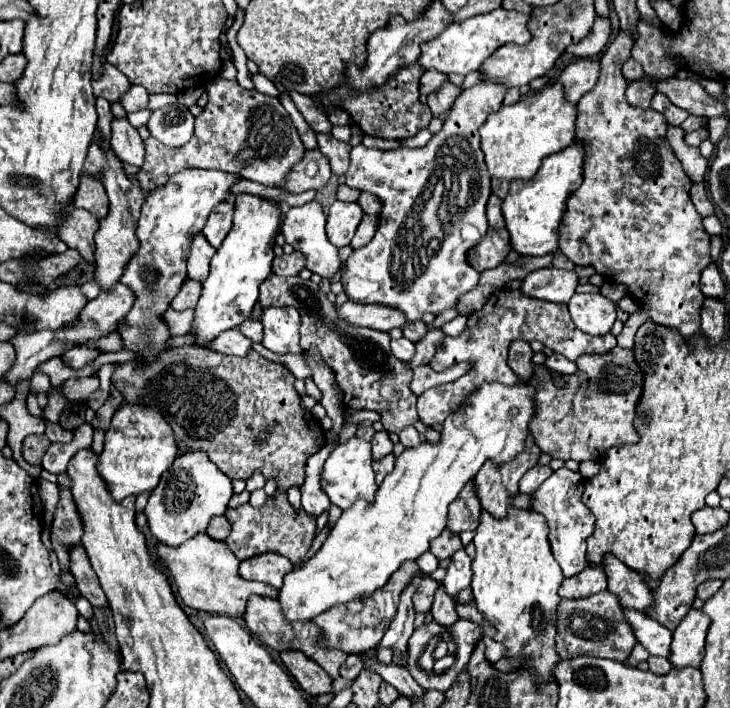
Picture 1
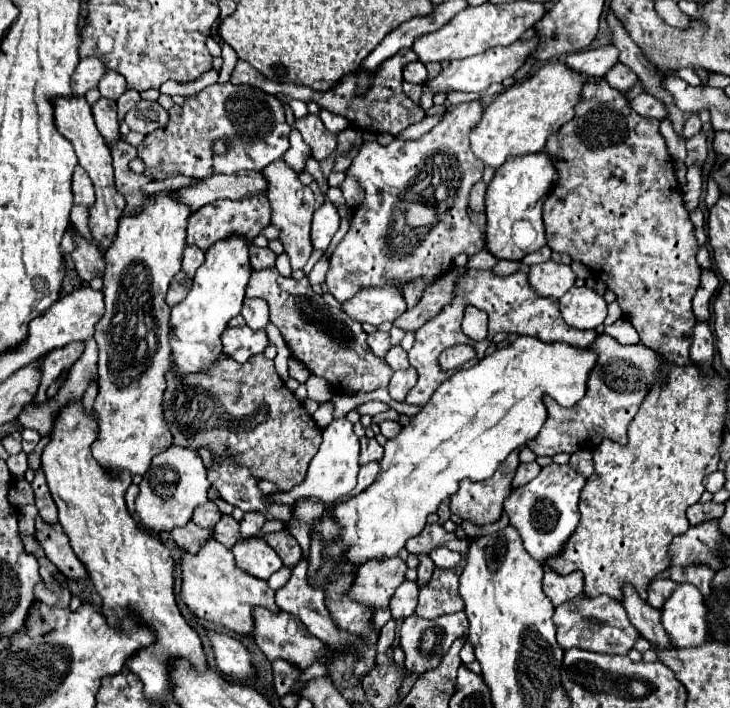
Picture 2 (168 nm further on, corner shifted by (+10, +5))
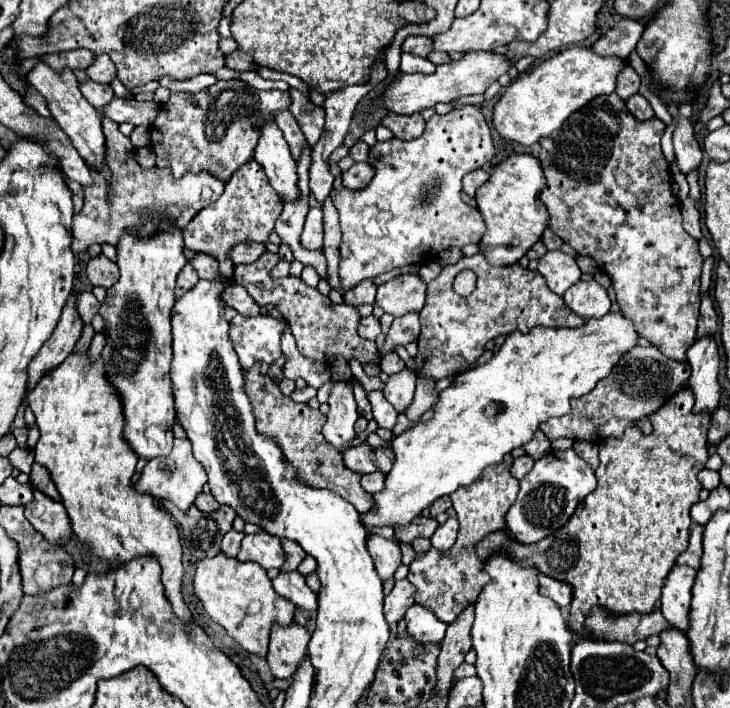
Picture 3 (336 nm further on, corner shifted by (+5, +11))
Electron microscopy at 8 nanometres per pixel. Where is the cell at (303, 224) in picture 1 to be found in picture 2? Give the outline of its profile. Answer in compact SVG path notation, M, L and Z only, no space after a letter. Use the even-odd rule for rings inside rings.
M277 159L277 161L269 163L269 167L265 167L261 173L265 175L265 179L269 179L267 199L269 199L271 211L273 211L271 223L281 229L281 243L285 247L285 253L291 259L291 269L293 271L303 269L303 265L307 263L307 259L313 251L311 241L309 241L311 217L313 217L313 211L315 211L313 191L299 181L299 175L283 159Z

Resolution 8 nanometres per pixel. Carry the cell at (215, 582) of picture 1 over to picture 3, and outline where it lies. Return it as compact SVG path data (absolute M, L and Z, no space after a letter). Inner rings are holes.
M222 551L216 557L206 557L196 565L194 593L202 601L202 607L210 619L222 625L230 637L234 637L254 655L268 653L268 635L272 623L290 625L294 619L294 605L272 589L266 569L254 563L240 563L236 557L228 557Z

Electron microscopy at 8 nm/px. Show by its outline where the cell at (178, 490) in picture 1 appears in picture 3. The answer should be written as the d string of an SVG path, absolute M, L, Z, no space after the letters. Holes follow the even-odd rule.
M174 439L172 453L166 457L150 459L142 471L142 477L136 483L136 491L142 495L150 495L156 501L172 501L180 511L188 511L194 505L194 499L202 493L206 483L206 471L192 455L192 443L188 439Z

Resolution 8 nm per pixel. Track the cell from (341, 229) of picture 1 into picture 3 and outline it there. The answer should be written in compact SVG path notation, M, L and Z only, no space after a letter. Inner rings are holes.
M312 207L306 215L306 223L304 223L304 231L302 231L302 245L306 245L306 249L318 249L320 251L322 241L324 241L322 209Z

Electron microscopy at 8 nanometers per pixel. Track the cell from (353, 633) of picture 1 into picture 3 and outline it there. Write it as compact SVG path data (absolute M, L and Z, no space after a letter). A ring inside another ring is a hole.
M368 537L366 545L368 545L370 557L374 559L374 567L376 567L378 577L382 581L392 579L396 569L402 565L400 547L394 541L384 539L384 537Z

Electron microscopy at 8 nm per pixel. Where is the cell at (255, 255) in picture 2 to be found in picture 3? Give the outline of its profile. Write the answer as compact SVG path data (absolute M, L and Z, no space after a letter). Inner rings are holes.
M242 243L242 245L236 245L234 247L234 253L232 255L232 261L238 265L238 263L252 263L252 261L258 261L258 257L266 251L266 245L264 243Z

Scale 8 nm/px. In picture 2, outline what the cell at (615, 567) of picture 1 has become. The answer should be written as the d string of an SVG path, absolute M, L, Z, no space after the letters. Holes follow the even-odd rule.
M631 585L623 589L623 595L623 607L627 609L631 623L653 645L653 649L659 651L663 647L673 647L673 643L669 643L669 635L665 635L665 627L661 625L661 613L647 605L647 601L643 601Z

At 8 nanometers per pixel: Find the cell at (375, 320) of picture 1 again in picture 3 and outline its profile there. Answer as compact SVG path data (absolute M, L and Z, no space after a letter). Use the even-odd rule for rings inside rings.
M416 273L398 275L378 285L376 305L394 317L402 317L410 311L420 311L426 297L426 285Z

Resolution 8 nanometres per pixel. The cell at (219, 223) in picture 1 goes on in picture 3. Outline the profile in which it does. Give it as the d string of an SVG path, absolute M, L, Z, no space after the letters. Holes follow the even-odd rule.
M252 159L246 165L242 165L230 181L226 183L226 189L222 197L202 209L186 227L184 227L184 245L192 251L210 253L218 259L219 272L233 279L233 262L229 257L230 249L242 241L268 241L268 235L274 231L274 221L278 219L282 211L282 199L278 193L270 187L266 181L266 175L262 173L262 167Z

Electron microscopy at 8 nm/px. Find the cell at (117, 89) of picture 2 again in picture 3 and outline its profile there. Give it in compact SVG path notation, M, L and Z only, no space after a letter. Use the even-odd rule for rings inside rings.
M98 55L94 59L94 65L90 65L90 69L86 69L86 73L92 81L102 83L102 85L110 85L116 79L116 65L110 61L110 57Z

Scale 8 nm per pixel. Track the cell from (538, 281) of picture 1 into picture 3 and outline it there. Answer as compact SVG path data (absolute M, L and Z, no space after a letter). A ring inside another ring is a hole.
M548 251L538 261L538 271L544 275L548 287L562 295L568 287L572 287L576 281L580 281L582 271L576 265L576 259L566 255L564 251Z

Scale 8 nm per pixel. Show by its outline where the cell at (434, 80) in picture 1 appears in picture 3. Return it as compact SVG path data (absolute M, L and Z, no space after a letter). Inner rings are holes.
M402 53L402 65L400 65L400 71L402 73L434 73L434 65L424 59L424 57L418 57L418 55L410 55L410 53Z

